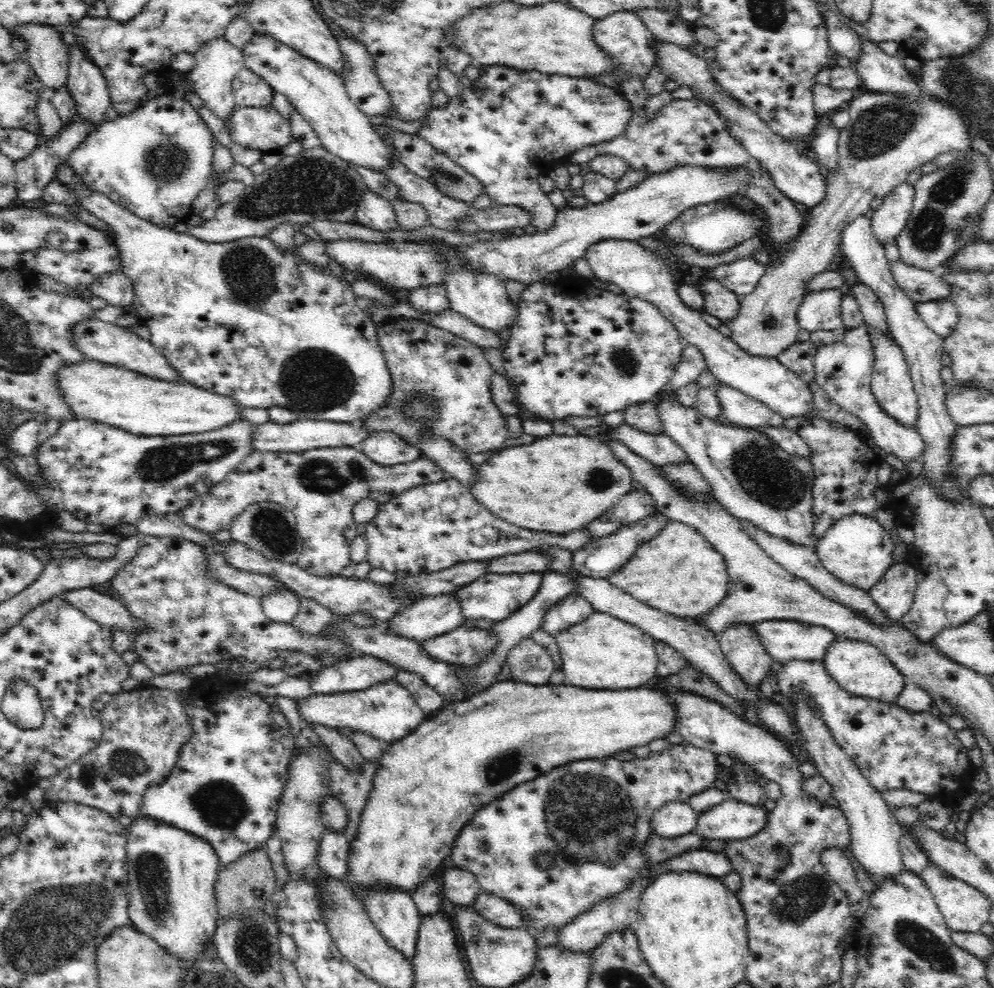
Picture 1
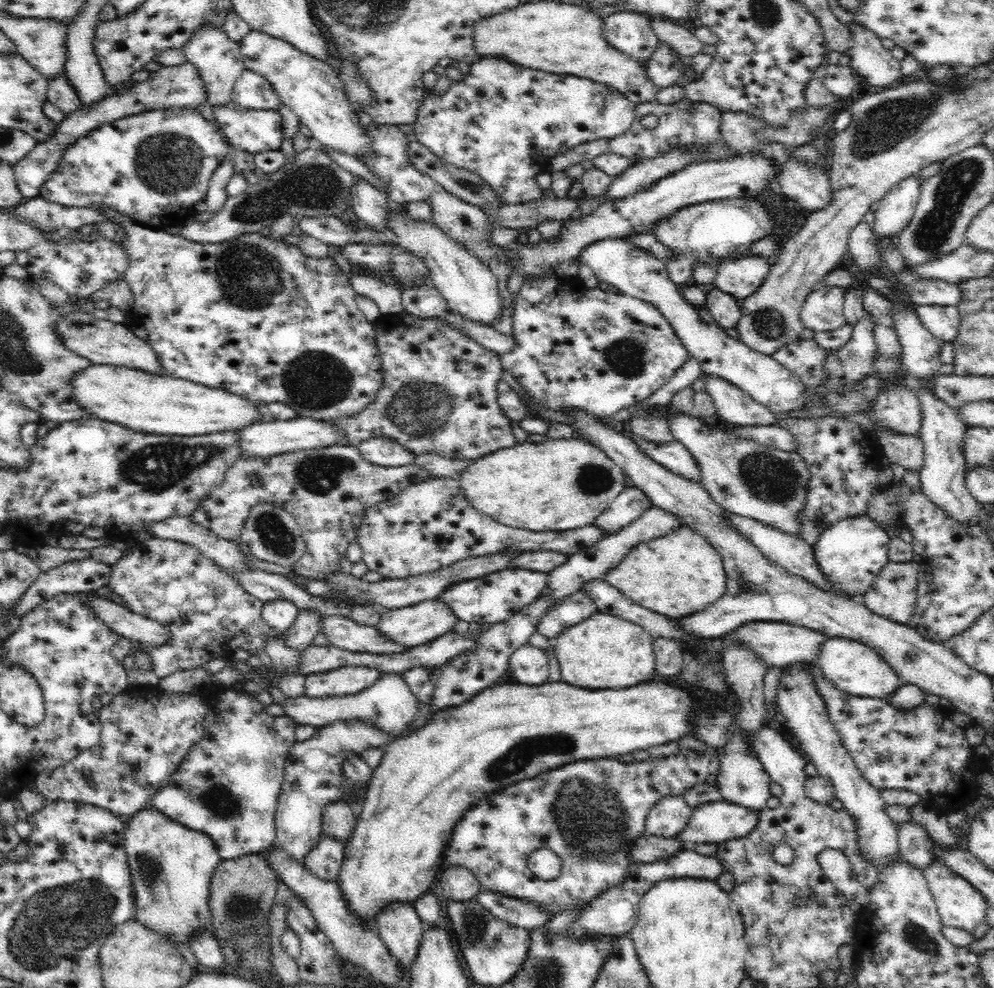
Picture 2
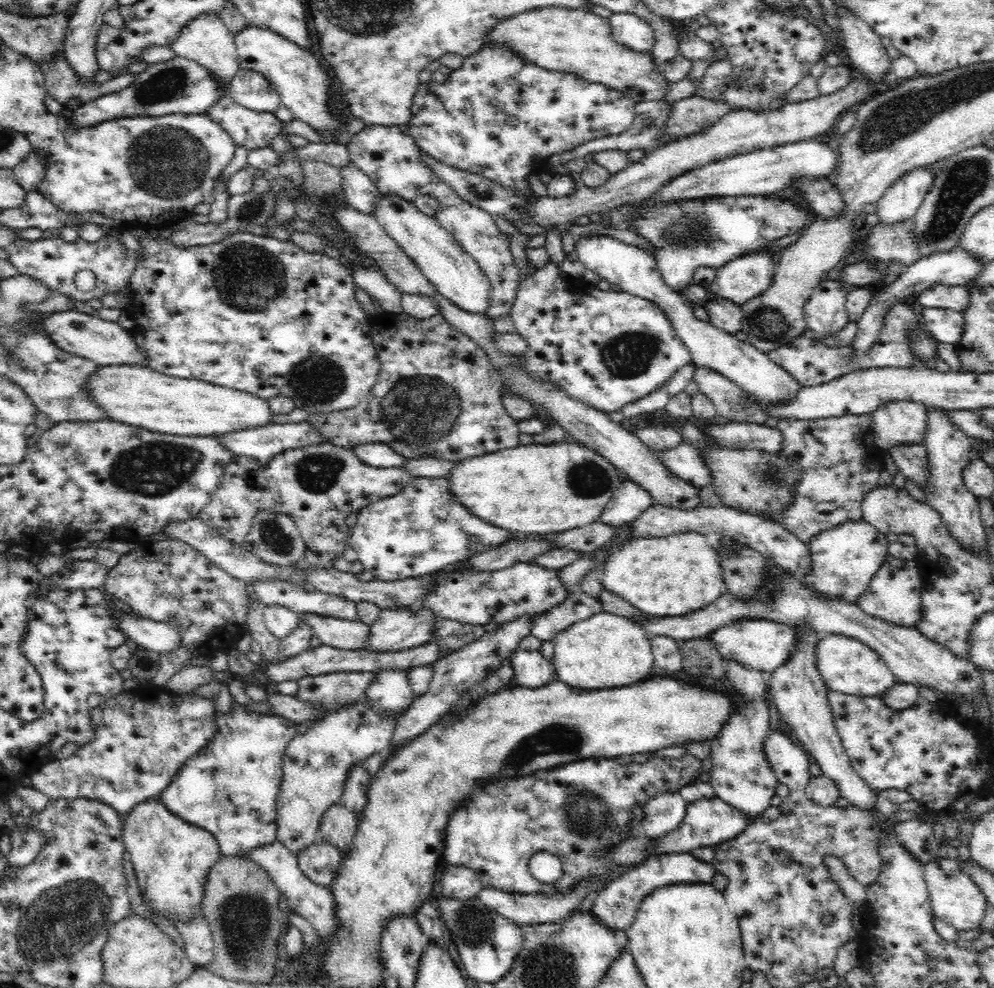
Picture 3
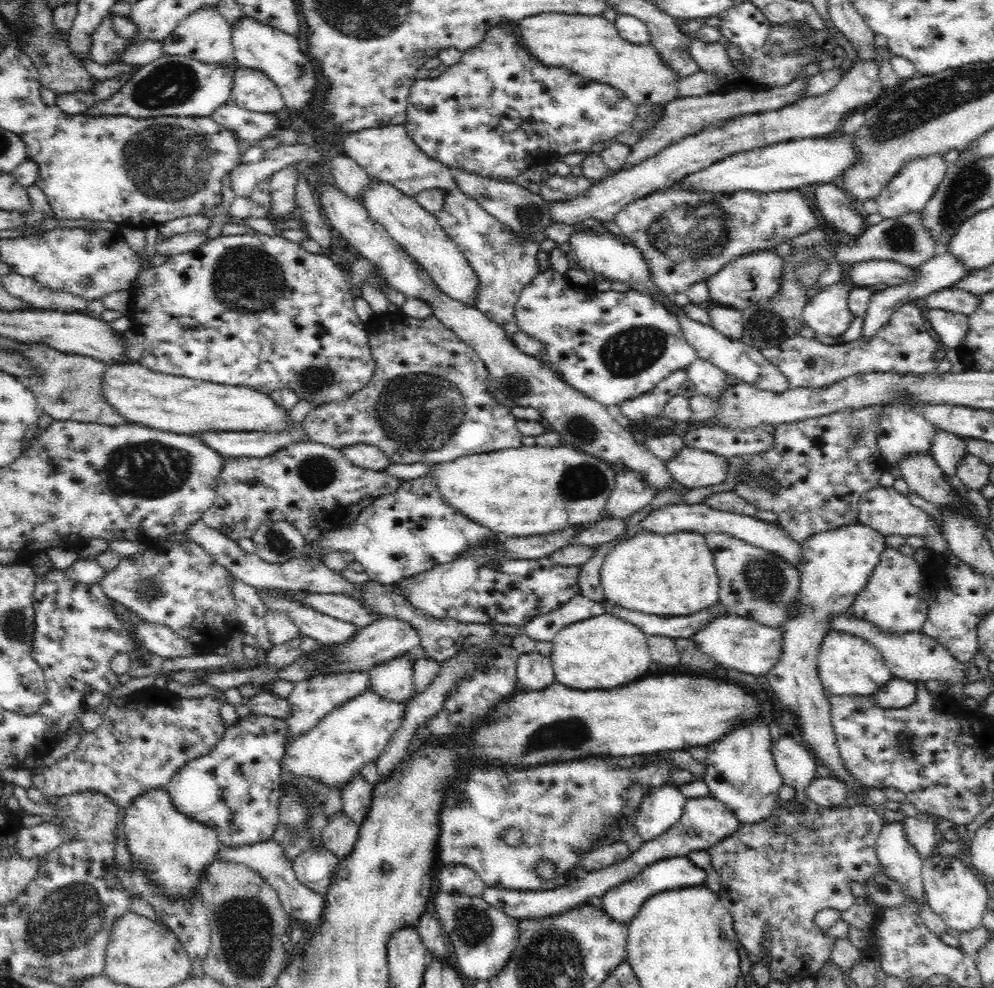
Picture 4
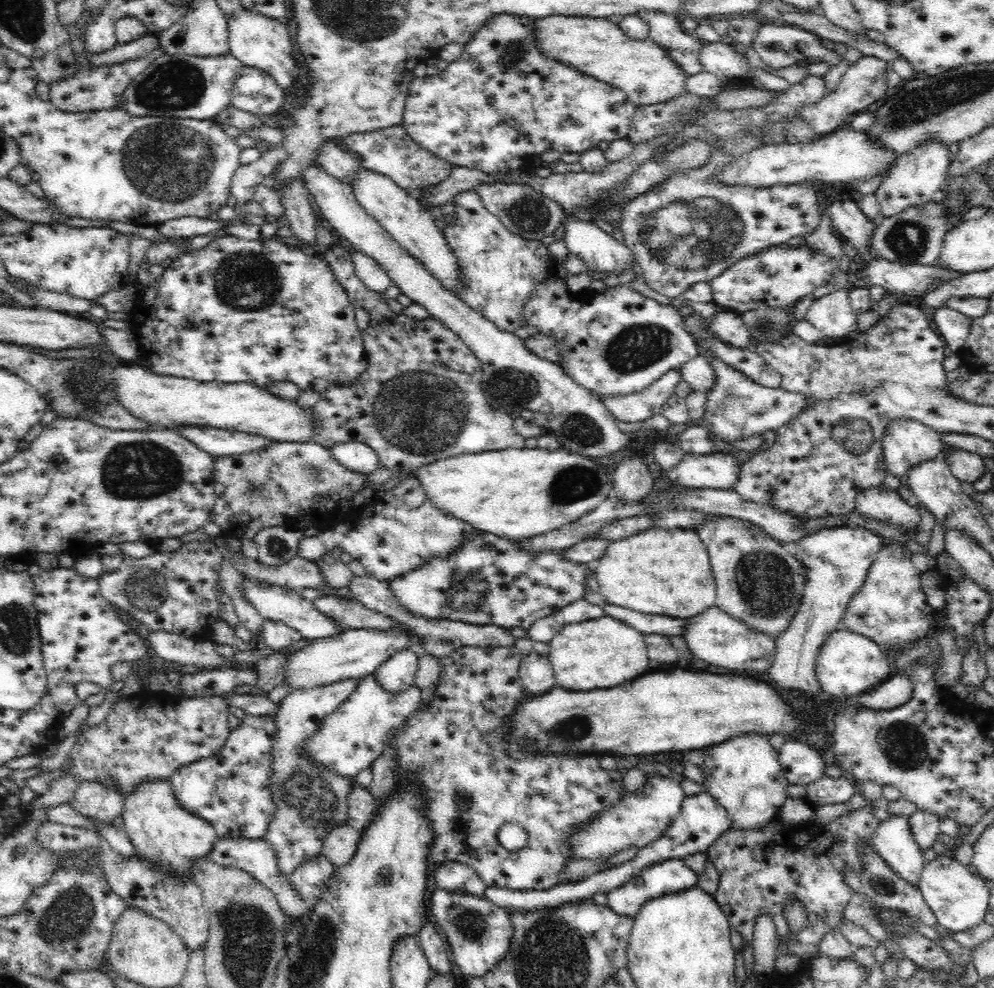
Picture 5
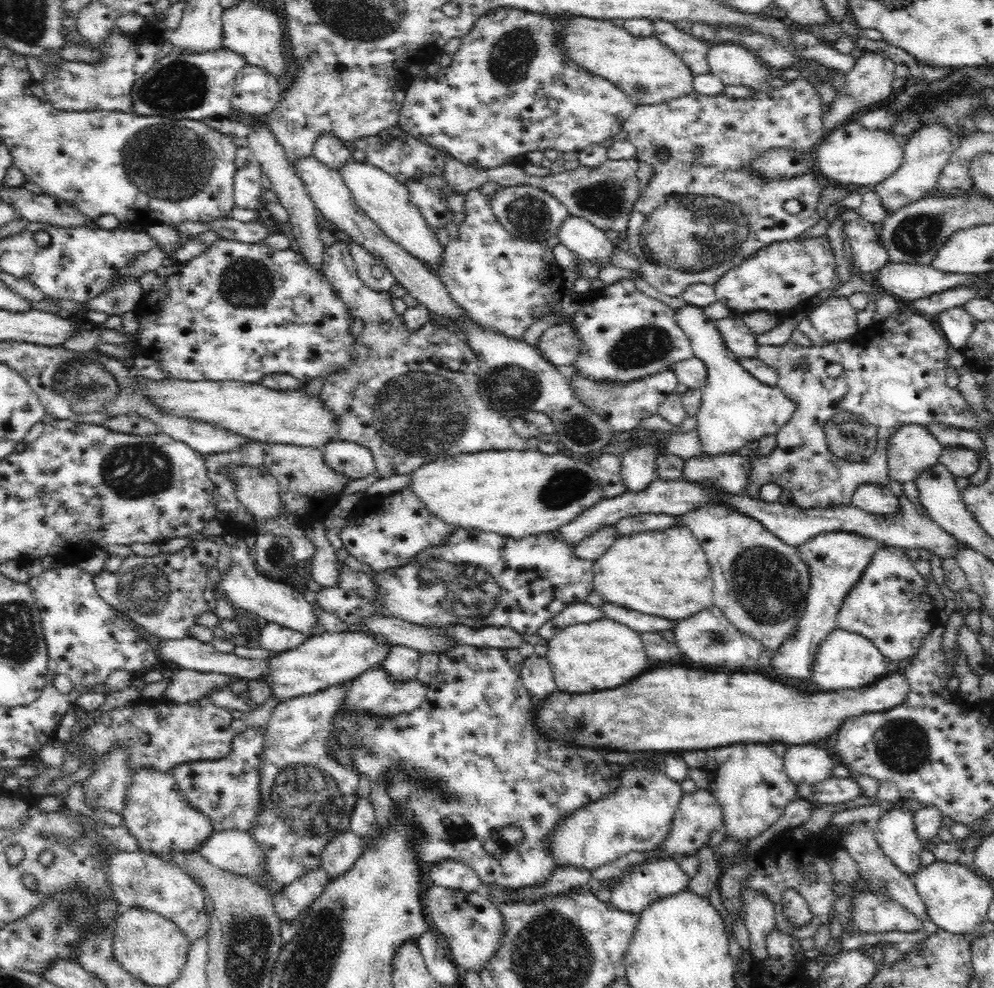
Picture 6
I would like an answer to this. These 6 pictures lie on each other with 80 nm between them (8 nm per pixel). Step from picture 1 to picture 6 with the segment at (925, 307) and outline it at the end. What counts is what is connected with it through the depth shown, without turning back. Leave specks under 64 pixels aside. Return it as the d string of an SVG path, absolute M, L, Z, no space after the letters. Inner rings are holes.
M952 307L938 315L938 324L951 350L962 350L976 323L977 320L964 307Z

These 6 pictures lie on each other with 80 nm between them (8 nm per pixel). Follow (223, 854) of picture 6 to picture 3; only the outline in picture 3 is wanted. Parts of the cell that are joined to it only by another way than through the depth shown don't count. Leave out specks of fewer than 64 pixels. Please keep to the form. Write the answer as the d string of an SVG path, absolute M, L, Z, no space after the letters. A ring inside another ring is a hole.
M276 840L272 844L250 848L246 854L242 854L242 857L250 859L252 863L256 863L258 867L262 867L262 870L268 873L268 878L276 885L280 894L284 896L284 900L287 901L286 908L290 914L294 913L304 917L316 929L322 940L332 934L332 930L338 926L338 919L334 915L332 891L330 891L330 887L320 887L302 875L302 871L298 869L298 863L296 863L295 853Z

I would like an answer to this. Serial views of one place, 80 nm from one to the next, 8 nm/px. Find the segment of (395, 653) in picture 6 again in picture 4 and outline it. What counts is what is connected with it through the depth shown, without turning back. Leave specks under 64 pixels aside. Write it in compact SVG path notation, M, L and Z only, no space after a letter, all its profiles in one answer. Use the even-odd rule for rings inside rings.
M405 653L371 668L368 673L373 691L384 700L408 700L414 691L413 664L414 657Z

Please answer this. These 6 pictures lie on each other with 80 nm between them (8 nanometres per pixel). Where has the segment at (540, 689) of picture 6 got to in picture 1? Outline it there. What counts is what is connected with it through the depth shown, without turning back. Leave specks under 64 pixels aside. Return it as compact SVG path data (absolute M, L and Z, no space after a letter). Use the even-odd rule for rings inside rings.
M530 638L512 647L507 656L506 666L509 679L540 686L549 684L548 678L555 664L546 649Z

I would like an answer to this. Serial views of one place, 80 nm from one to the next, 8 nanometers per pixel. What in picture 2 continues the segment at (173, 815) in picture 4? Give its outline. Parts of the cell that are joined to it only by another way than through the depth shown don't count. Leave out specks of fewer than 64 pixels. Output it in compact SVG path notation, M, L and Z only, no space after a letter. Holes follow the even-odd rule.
M151 805L128 818L124 826L123 839L135 899L134 918L171 940L174 945L180 942L188 943L188 938L192 938L192 932L196 932L196 928L209 927L208 886L212 872L220 860L220 853L214 841L203 832L186 828L183 824L170 820Z

